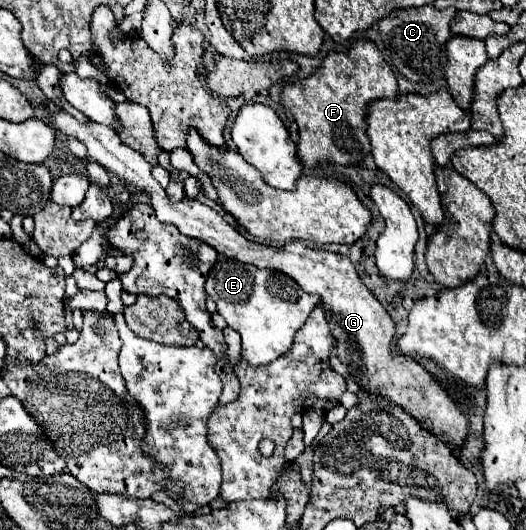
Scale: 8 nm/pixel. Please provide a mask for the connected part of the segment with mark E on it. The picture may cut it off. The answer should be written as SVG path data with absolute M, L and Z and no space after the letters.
M221 257L207 275L207 295L215 299L217 313L231 329L241 335L241 359L249 365L265 365L287 353L295 333L303 327L309 313L319 305L319 297L307 295L291 277L267 269L255 269Z

